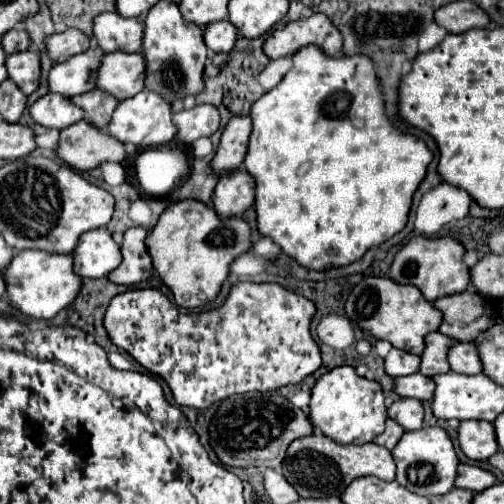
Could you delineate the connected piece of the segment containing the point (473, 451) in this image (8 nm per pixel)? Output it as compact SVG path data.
M464 420L458 428L458 442L462 452L472 460L488 460L498 452L496 432L486 420Z

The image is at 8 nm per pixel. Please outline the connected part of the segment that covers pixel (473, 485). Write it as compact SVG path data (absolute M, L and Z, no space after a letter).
M460 464L458 466L458 478L456 488L468 488L472 492L482 492L490 488L496 482L496 476L480 466L474 464Z

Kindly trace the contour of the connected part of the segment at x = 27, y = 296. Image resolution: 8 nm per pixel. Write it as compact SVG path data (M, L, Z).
M22 250L2 272L12 308L34 320L50 320L66 308L78 294L82 278L72 272L72 254L48 254L42 250Z

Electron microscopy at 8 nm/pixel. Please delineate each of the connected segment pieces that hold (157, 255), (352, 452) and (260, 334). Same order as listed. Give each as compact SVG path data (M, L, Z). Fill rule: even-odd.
M198 200L172 202L146 236L146 248L158 278L170 288L182 308L198 308L214 300L228 278L230 262L250 248L250 226L242 218L222 222L216 212Z
M312 434L290 444L282 464L282 474L302 498L326 498L340 496L352 480L362 476L378 476L386 482L392 482L396 478L396 462L392 452L380 448L380 444L370 442L362 446L342 446L324 434Z
M236 282L220 308L194 314L180 314L180 310L170 304L162 292L144 288L114 296L104 314L104 328L112 344L126 350L148 372L160 376L168 386L172 386L174 400L180 406L204 410L220 400L226 400L226 396L254 390L278 390L290 384L300 384L314 374L322 366L320 348L310 334L314 314L316 306L312 300L298 296L280 284Z

